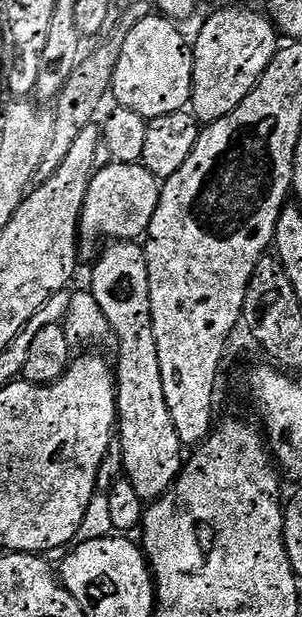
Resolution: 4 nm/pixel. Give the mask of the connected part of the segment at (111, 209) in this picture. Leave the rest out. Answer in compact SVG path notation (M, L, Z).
M109 162L90 178L87 188L85 210L80 221L81 234L96 239L101 234L117 240L138 239L149 230L156 215L158 200L162 197L162 185L145 165L134 162Z

